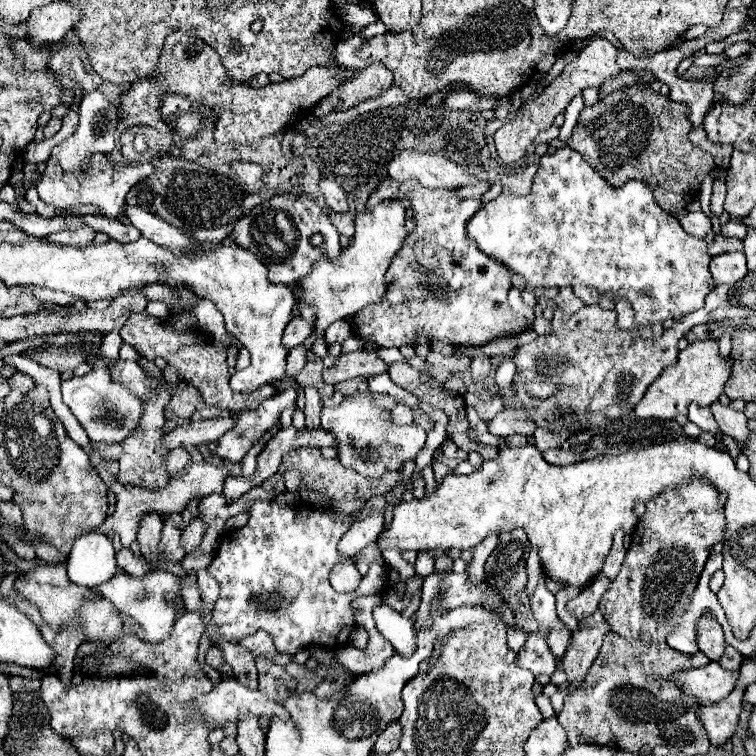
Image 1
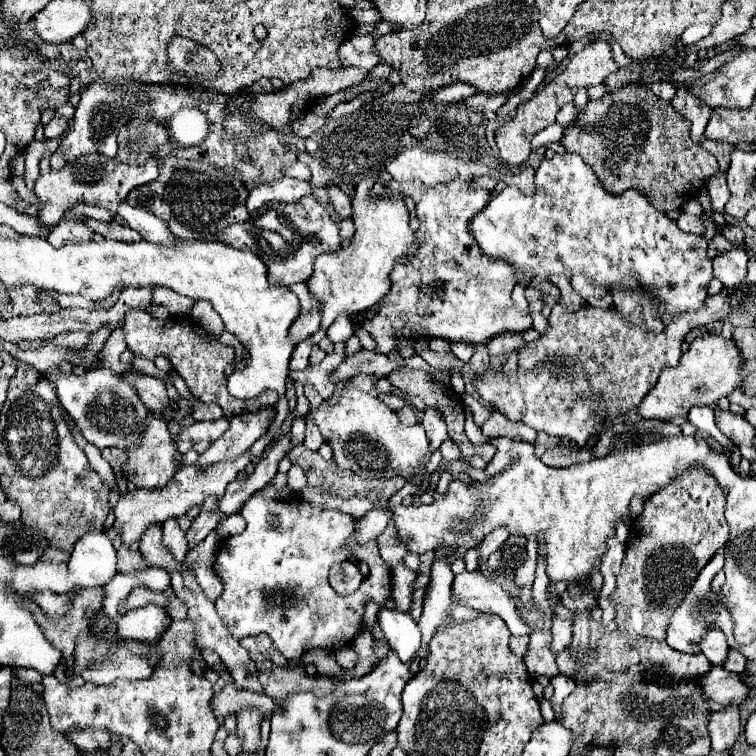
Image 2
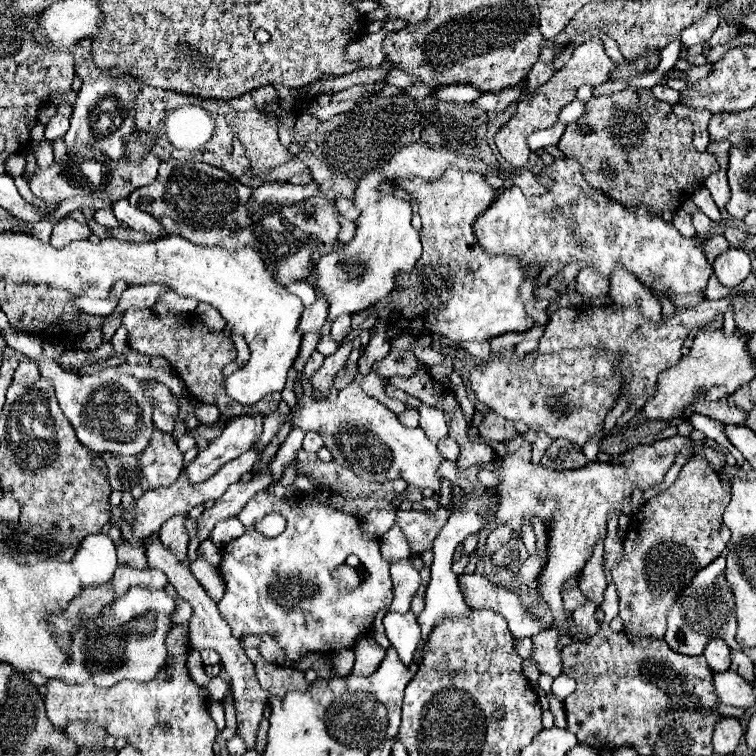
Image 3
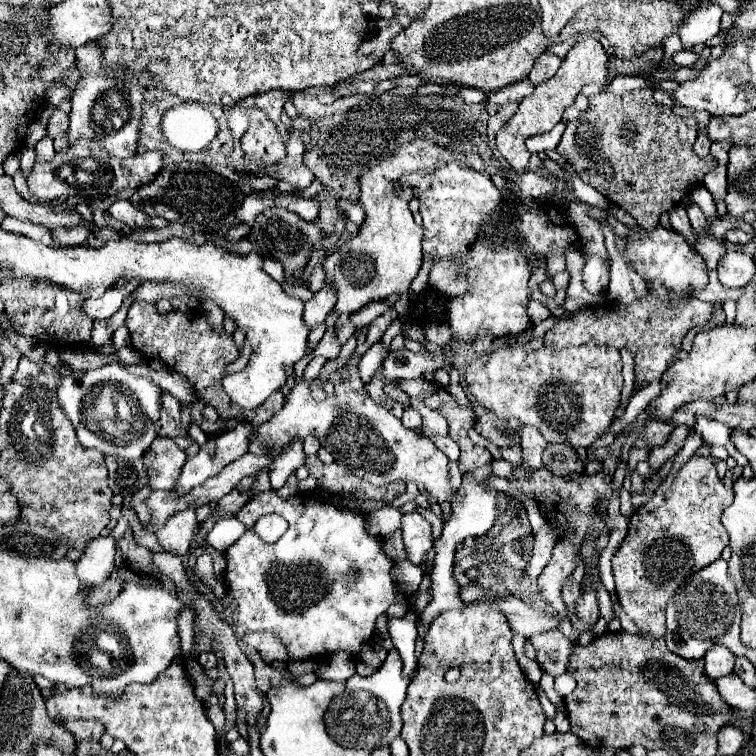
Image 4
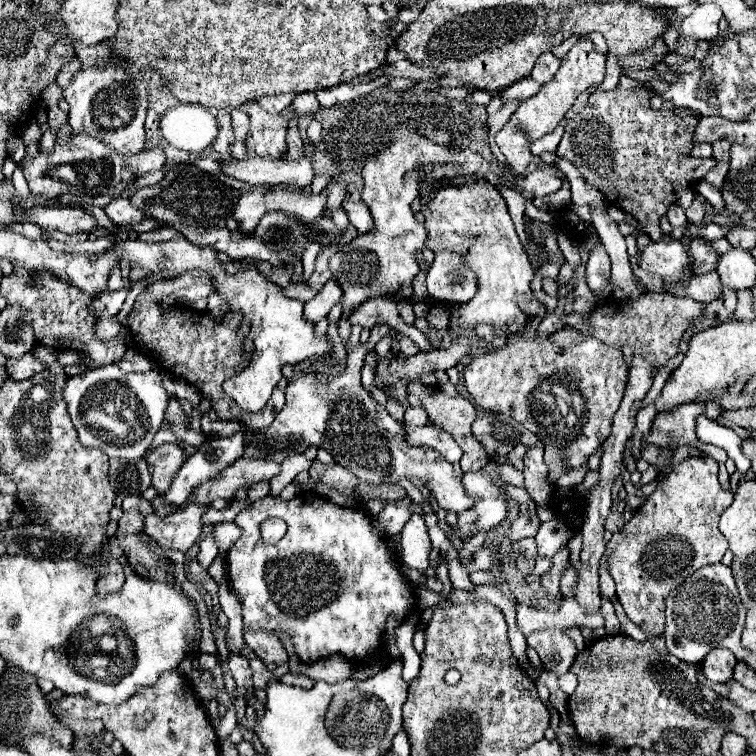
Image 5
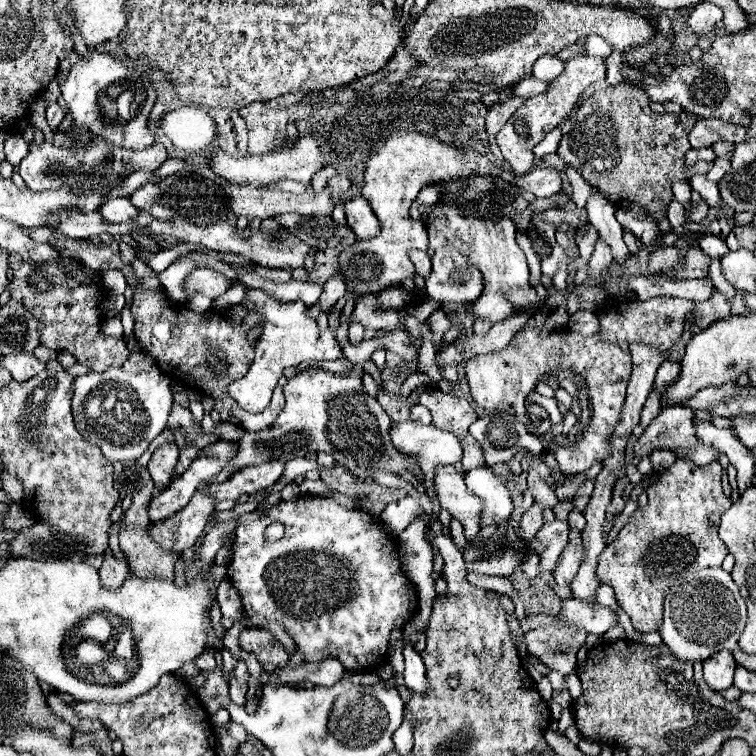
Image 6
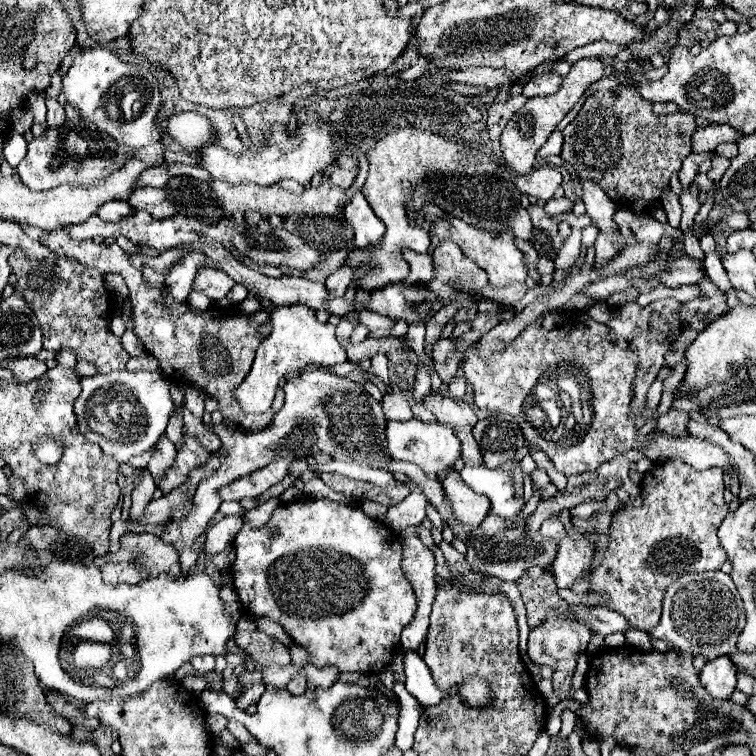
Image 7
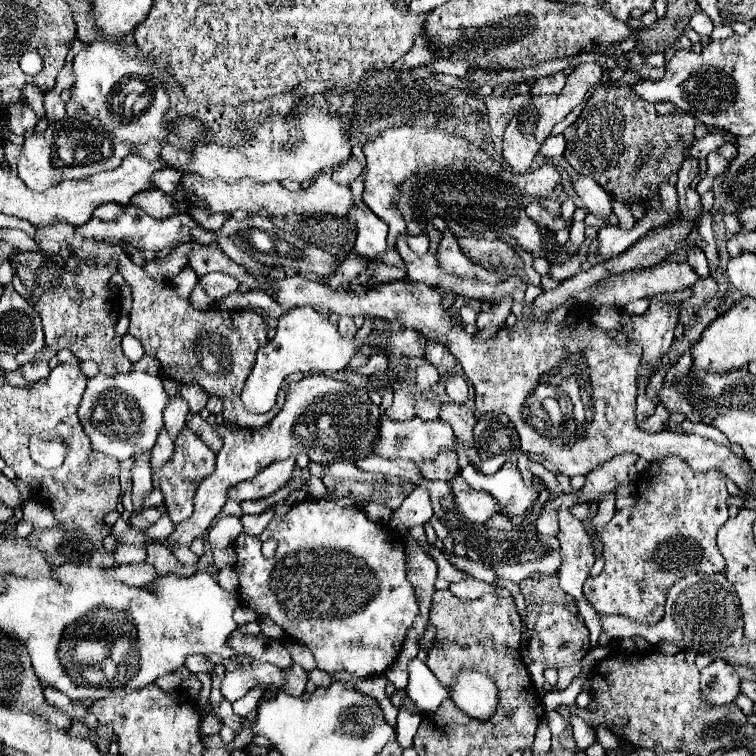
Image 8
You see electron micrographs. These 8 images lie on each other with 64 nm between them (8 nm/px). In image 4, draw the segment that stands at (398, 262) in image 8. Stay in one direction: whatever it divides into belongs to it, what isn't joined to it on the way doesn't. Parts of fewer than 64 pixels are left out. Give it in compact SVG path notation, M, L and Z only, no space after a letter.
M340 198L340 200L338 200L338 208L340 208L340 212L342 212L348 220L352 220L352 222L358 224L358 226L362 226L362 222L364 222L364 210L362 210L358 204Z

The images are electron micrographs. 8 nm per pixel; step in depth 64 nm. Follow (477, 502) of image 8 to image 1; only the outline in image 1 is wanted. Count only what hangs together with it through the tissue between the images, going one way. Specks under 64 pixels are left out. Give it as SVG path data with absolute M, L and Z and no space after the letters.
M346 396L340 406L322 408L320 420L322 420L322 428L334 432L338 438L338 446L336 446L338 448L338 460L344 466L358 470L358 474L362 474L362 476L382 476L388 470L400 470L406 460L416 458L416 454L420 452L420 448L426 442L426 432L420 426L414 426L414 424L412 426L394 426L394 424L390 424L388 422L388 410L380 408L368 396Z

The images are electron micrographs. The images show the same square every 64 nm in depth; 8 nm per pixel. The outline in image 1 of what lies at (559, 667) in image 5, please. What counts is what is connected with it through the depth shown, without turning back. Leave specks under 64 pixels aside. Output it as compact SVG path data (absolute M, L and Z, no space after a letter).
M528 634L526 644L520 648L516 656L516 664L534 672L534 674L552 674L556 668L556 660L548 650L546 636L542 634Z

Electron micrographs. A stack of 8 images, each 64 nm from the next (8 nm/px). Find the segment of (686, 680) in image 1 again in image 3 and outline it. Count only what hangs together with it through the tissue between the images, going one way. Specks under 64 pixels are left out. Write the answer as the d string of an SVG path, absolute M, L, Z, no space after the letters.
M714 672L714 692L718 700L726 706L750 708L754 704L752 686L734 672Z

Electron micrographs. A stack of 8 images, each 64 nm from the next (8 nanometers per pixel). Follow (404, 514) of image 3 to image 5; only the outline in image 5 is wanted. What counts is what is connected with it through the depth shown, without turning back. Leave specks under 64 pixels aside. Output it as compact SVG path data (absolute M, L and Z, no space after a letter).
M412 514L402 530L402 562L410 568L424 572L428 568L430 554L428 528L420 514Z

